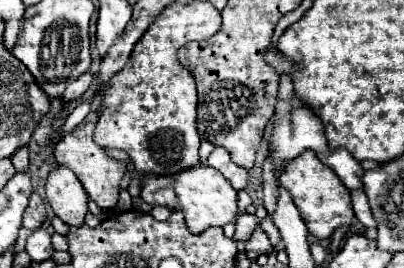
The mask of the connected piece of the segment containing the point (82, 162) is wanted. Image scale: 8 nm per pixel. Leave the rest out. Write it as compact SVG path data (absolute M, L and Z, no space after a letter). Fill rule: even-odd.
M92 111L88 113L88 117L70 133L66 133L56 145L54 145L54 157L58 161L58 165L64 165L68 169L72 169L76 173L76 177L80 179L82 187L86 189L88 197L92 201L98 203L98 207L102 209L112 209L118 203L118 193L120 193L120 181L126 173L126 161L116 161L112 157L106 155L106 151L102 147L98 147L92 139L92 129L96 127L98 121L98 113Z

